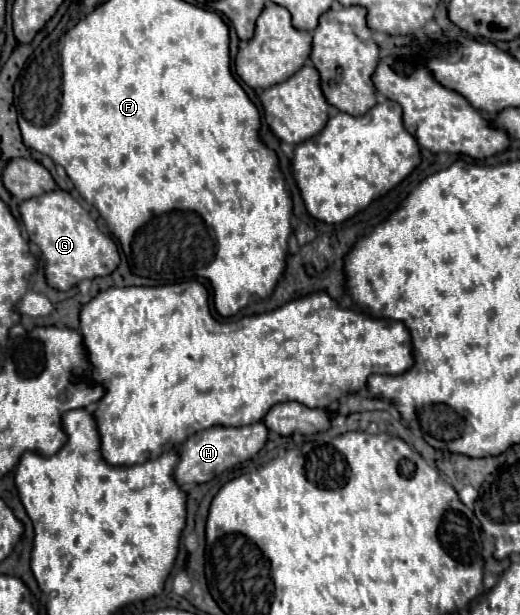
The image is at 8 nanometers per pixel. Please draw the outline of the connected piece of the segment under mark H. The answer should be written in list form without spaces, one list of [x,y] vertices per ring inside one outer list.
[[[262,423],[246,425],[246,427],[214,427],[194,433],[178,451],[178,465],[174,469],[174,481],[184,487],[190,483],[208,483],[222,471],[254,457],[266,443],[268,429]]]

